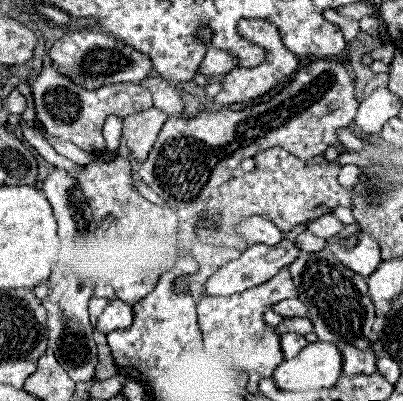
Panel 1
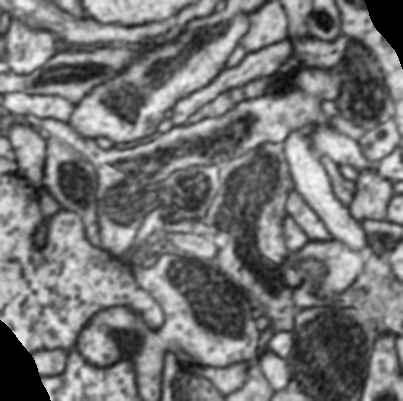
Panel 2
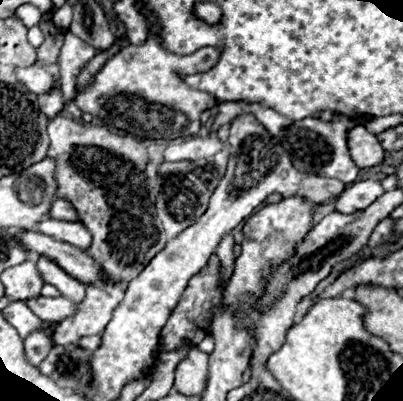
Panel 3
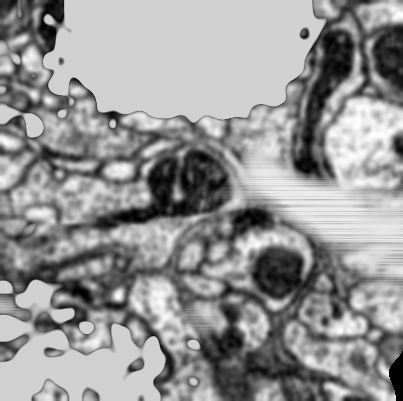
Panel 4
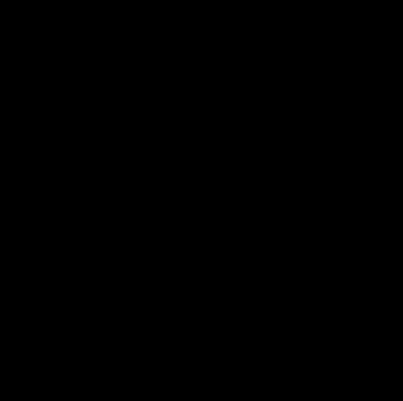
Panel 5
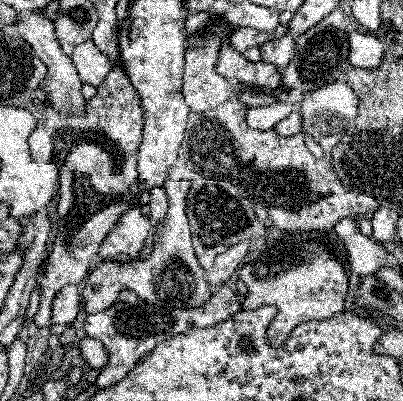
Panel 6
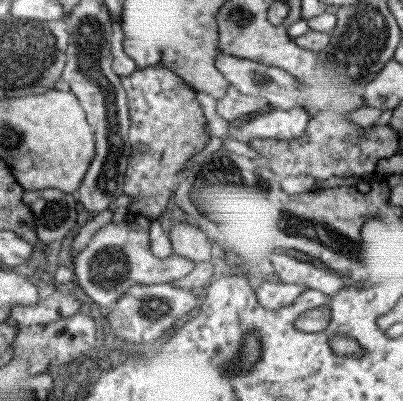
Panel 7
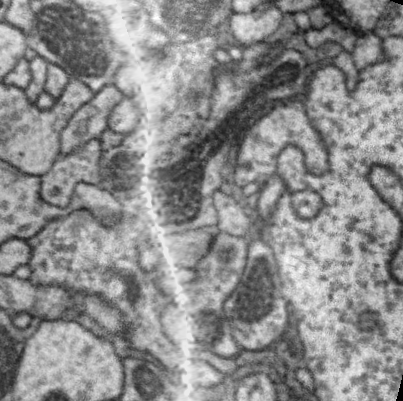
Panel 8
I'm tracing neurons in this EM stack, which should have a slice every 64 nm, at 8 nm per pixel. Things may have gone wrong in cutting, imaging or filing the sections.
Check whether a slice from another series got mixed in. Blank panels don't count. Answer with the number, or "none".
none

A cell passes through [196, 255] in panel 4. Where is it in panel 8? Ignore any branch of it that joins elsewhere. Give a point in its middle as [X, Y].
[185, 247]

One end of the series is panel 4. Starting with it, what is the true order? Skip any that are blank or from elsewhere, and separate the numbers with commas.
4, 7, 1, 8, 6, 3, 2

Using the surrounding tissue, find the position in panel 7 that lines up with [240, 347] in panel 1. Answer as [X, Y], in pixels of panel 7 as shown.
[256, 7]

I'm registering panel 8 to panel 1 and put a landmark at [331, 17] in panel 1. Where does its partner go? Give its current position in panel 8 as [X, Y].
[346, 79]

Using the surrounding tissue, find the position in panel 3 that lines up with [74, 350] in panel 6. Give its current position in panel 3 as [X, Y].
[377, 158]

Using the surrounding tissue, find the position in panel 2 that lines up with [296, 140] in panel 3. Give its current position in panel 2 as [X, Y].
[85, 196]

